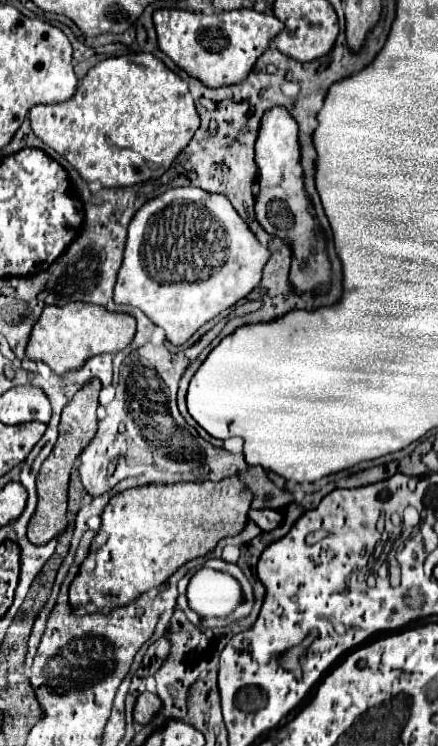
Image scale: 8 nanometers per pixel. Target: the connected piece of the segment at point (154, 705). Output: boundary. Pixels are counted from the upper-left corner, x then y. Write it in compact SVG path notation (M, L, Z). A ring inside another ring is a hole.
M143 692L143 694L139 694L139 698L137 698L137 702L135 702L133 718L135 718L135 722L139 722L139 724L147 724L159 708L161 708L161 700L157 698L157 694L153 694L153 692Z

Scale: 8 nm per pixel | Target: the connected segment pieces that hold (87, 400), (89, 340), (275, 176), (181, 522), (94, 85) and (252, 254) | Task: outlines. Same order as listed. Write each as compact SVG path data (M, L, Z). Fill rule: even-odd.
M93 378L63 408L61 422L59 422L57 444L55 444L55 448L51 450L51 454L47 456L47 460L43 462L43 466L41 466L41 470L37 474L39 504L37 504L37 510L35 510L35 514L33 514L33 518L29 520L29 526L27 526L27 538L31 540L31 544L47 544L49 540L59 536L67 528L65 512L67 512L69 474L71 474L71 468L73 468L77 456L89 444L89 440L93 438L93 434L97 430L97 414L95 414L95 410L97 410L99 390L101 390L101 382L97 378Z
M67 302L65 306L45 306L39 320L35 322L29 342L27 356L31 360L45 362L55 374L81 368L83 362L95 354L115 354L123 350L135 336L135 318L125 312L109 312L105 306L87 302Z
M271 108L265 112L265 118L261 120L261 130L257 134L255 142L255 162L259 168L259 194L255 198L255 218L257 222L271 234L283 238L291 250L293 250L293 262L289 280L297 292L309 292L309 290L327 290L331 280L331 262L325 252L325 238L319 234L317 222L309 212L309 198L303 190L303 172L299 164L299 142L297 142L297 122L285 108Z
M237 476L221 482L151 484L115 494L101 514L101 528L89 556L69 586L69 604L109 612L135 602L143 592L161 586L187 560L207 556L221 538L239 534L251 500L251 490Z
M147 52L101 60L81 78L71 100L33 106L29 110L29 120L35 136L63 156L85 182L99 182L105 188L133 186L151 178L161 178L199 128L199 114L187 84L159 58Z
M187 186L171 188L145 202L133 216L113 300L143 310L165 330L173 346L181 346L205 322L259 284L269 256L269 248L257 242L223 194Z

